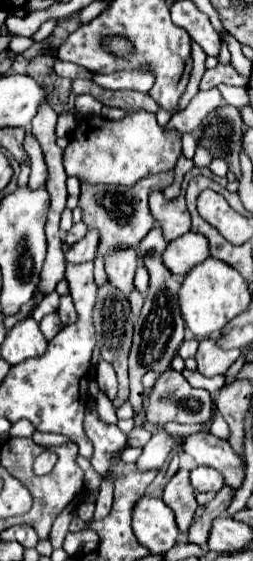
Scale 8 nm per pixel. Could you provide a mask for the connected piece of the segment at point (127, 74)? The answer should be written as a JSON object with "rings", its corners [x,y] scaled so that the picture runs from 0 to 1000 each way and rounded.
{"rings":[[[522,123],[522,127],[451,127],[427,134],[372,134],[364,144],[435,162],[522,159],[522,162],[585,166],[609,148],[609,137],[601,137],[601,130],[577,130],[577,127],[553,130],[553,123]]]}

